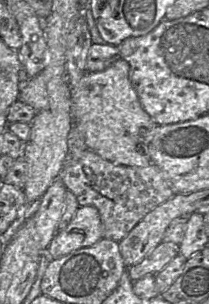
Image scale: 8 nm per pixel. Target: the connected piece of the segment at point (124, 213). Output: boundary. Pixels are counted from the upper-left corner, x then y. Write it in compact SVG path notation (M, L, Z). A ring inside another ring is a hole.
M88 148L80 154L70 154L68 150L68 158L59 178L66 189L76 196L79 206L92 205L98 209L103 238L116 242L126 237L146 214L174 195L168 180L156 165L115 165Z

